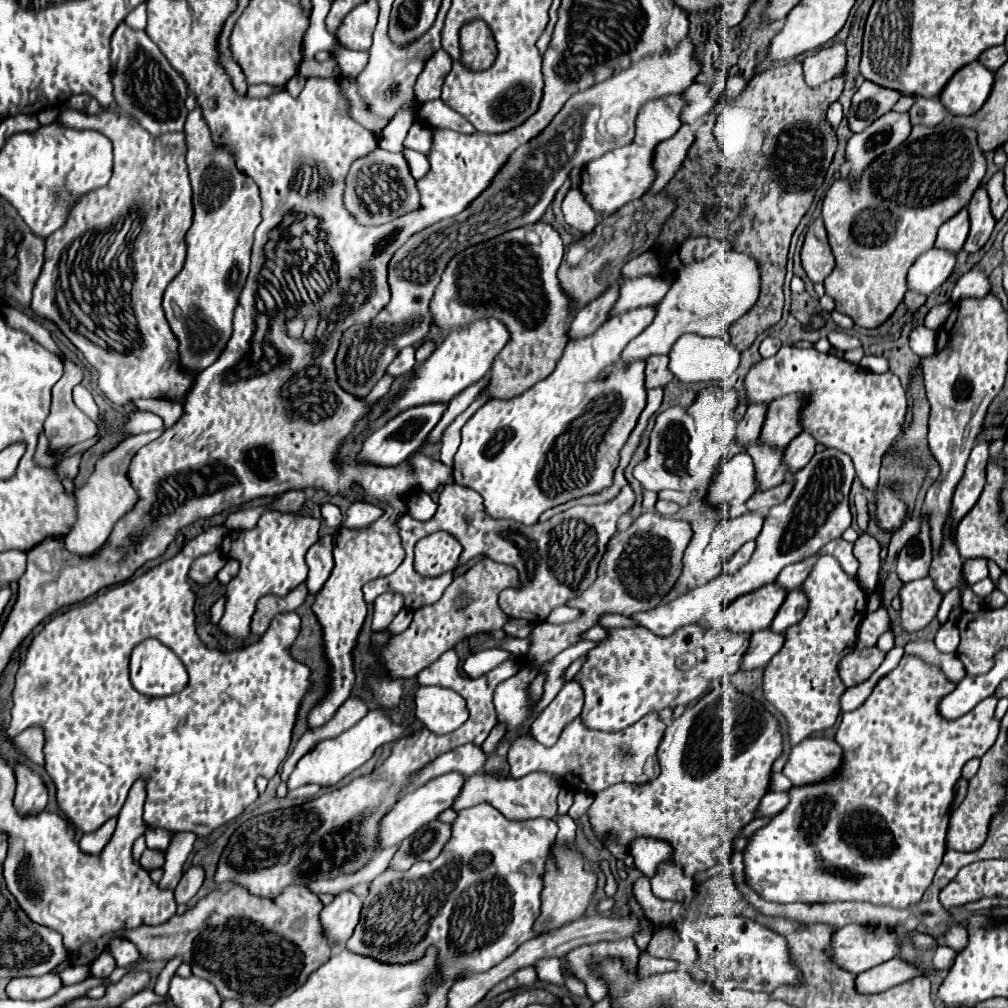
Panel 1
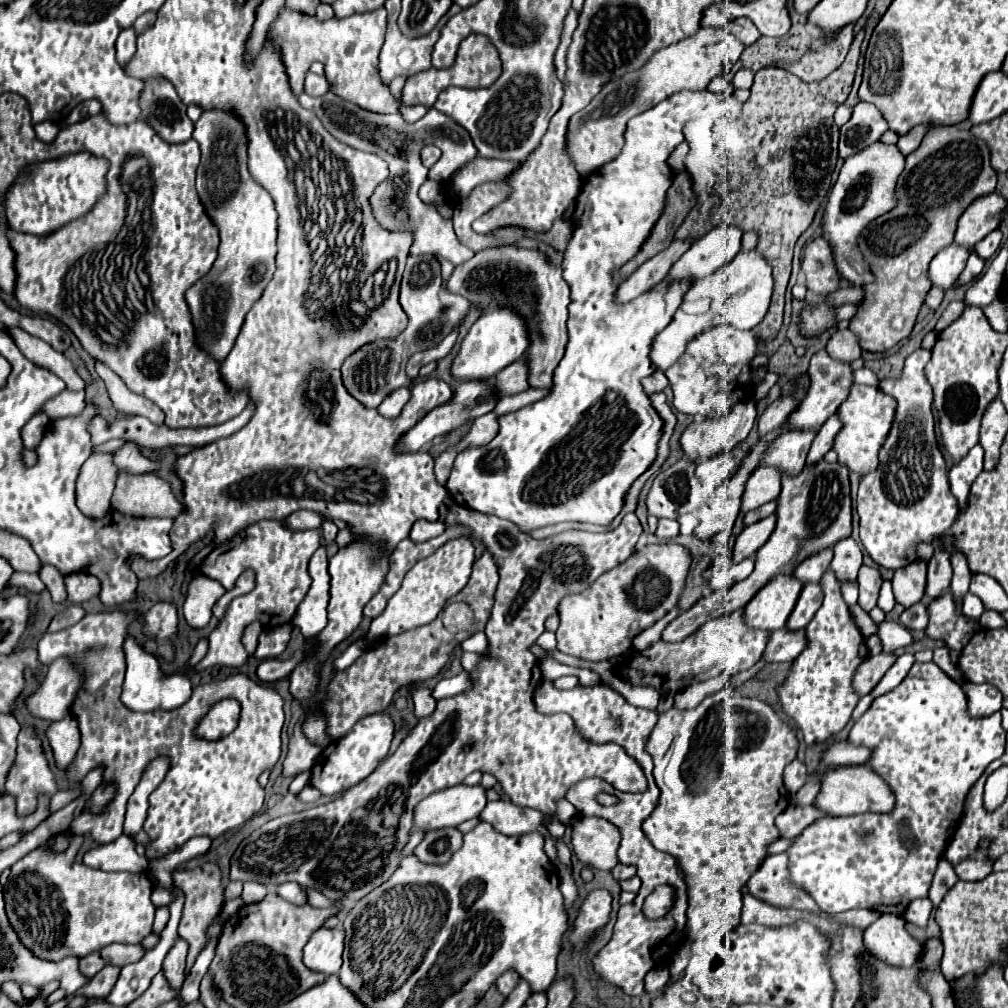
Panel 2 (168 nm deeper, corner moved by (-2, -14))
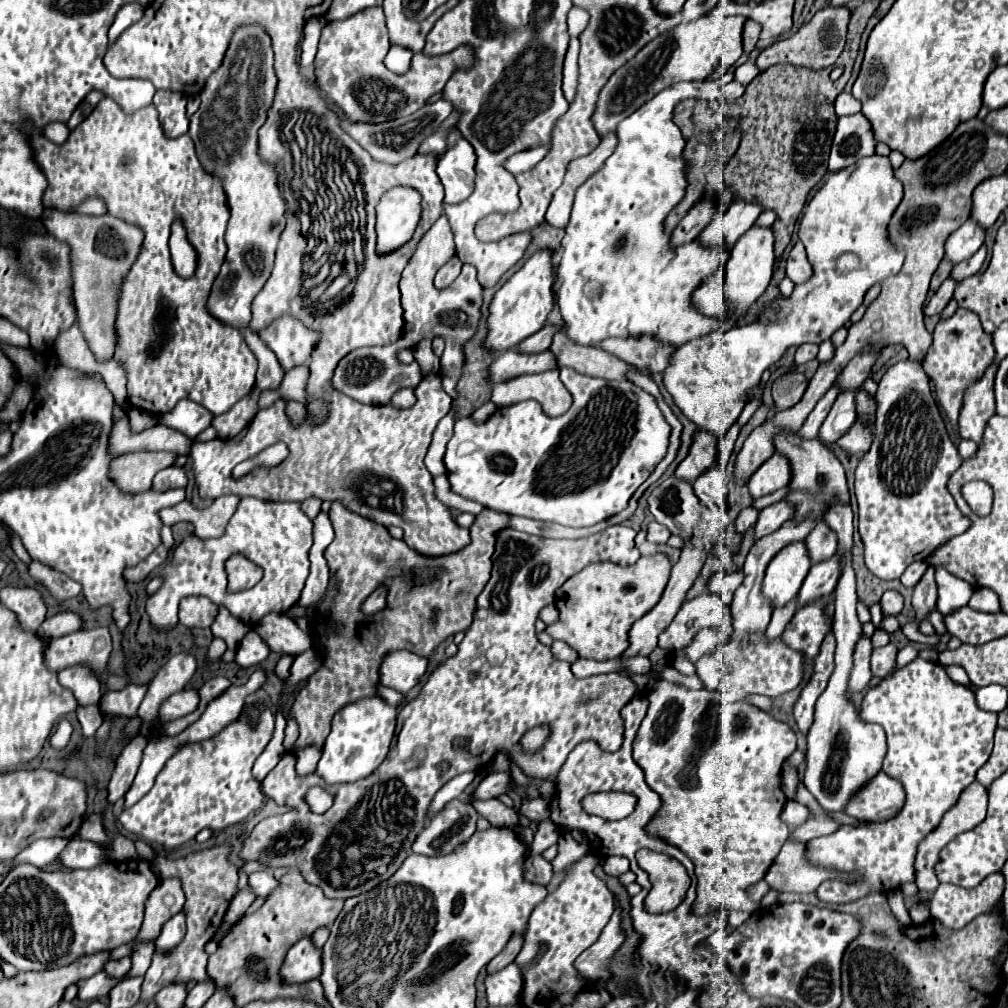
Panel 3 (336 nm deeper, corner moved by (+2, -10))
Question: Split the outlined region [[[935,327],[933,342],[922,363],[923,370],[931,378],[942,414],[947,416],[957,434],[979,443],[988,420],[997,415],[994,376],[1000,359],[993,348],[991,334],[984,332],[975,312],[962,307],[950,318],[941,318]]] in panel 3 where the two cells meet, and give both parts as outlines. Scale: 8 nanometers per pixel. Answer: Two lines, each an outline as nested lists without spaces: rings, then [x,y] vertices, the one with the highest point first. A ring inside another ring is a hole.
[[[959,307],[950,318],[941,318],[935,327],[933,342],[925,355],[922,367],[934,385],[934,395],[942,414],[947,416],[957,431],[965,389],[981,378],[985,368],[997,357],[997,351],[993,348],[991,334],[984,332],[979,316],[965,308]]]
[[[1000,359],[985,368],[978,381],[965,389],[957,421],[957,434],[962,439],[979,443],[984,434],[985,425],[992,416],[997,415],[994,399],[994,376],[1000,365]]]

